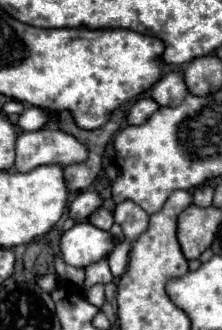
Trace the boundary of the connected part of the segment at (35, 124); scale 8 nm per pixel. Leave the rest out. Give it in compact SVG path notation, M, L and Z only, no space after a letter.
M30 106L30 108L26 108L26 110L18 116L18 122L16 122L16 124L18 124L22 130L40 130L46 122L48 122L46 114L44 114L40 108Z

